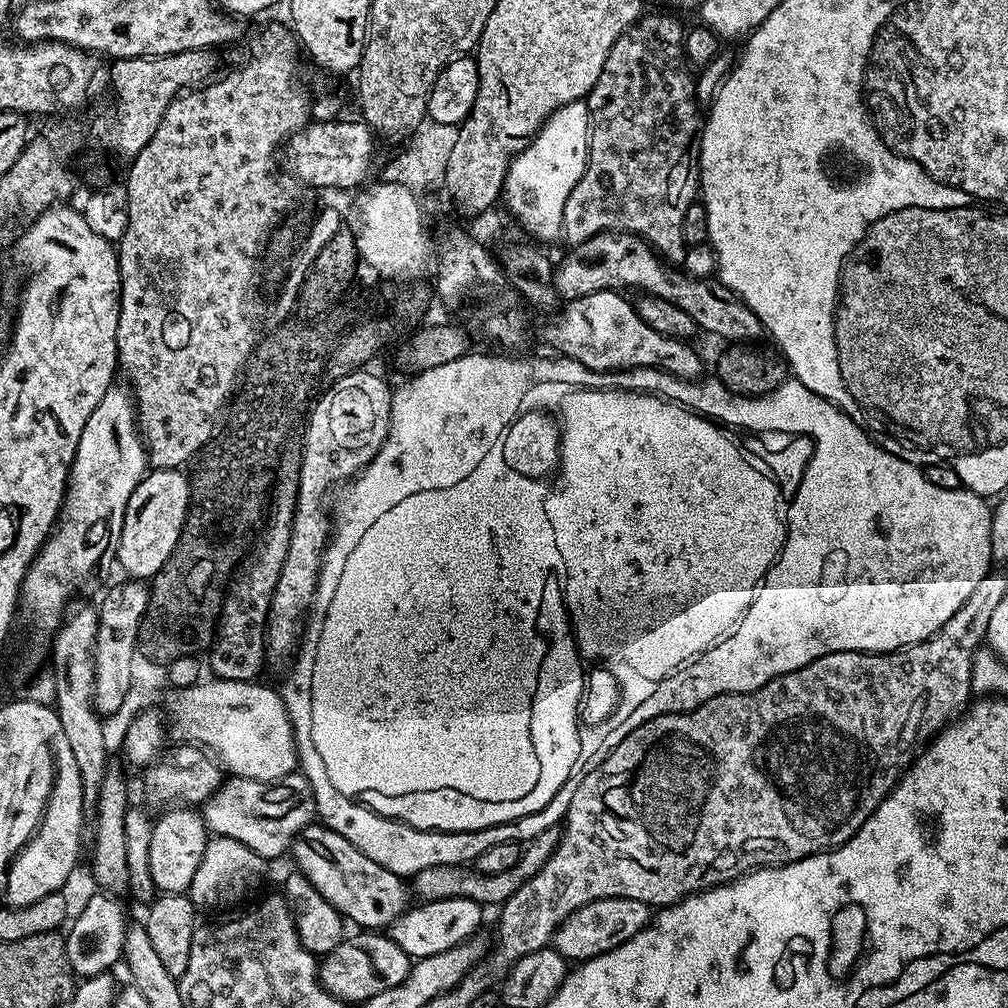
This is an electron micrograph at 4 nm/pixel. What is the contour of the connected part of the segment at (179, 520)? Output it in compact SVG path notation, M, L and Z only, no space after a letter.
M174 468L149 471L134 490L134 494L130 494L120 541L114 546L116 560L125 572L125 577L141 582L151 581L158 570L162 570L171 551L178 544L190 503L190 480L184 474Z

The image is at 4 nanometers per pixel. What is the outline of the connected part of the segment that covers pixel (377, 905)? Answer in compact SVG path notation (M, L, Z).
M313 824L305 827L292 842L290 856L296 862L297 871L303 873L343 918L349 923L354 922L358 928L385 929L409 909L412 896L405 879L371 861L346 838L327 828L327 825Z

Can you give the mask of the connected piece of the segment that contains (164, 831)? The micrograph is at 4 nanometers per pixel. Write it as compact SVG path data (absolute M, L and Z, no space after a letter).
M176 806L165 812L168 813L152 825L148 863L150 878L157 893L184 894L194 882L194 873L198 870L198 862L202 862L202 854L208 845L210 833L204 826L203 815L191 807Z

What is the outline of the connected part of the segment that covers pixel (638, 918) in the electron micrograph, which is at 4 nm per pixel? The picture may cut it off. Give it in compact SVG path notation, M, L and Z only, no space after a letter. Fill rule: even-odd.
M630 898L595 900L570 914L570 918L560 924L560 929L552 937L551 947L561 952L569 962L583 962L598 954L606 954L622 946L622 942L634 938L634 934L643 930L653 915L653 909L649 905Z

